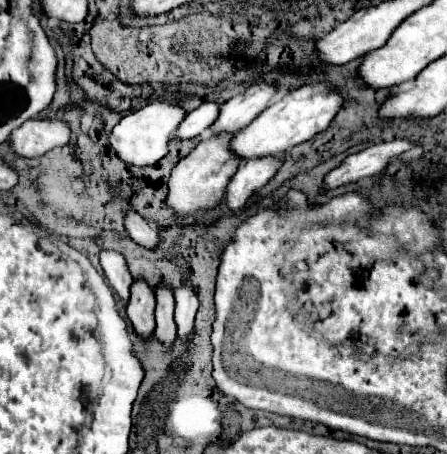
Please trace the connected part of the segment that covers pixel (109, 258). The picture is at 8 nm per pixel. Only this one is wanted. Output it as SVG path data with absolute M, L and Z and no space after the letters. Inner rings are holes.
M102 251L100 253L100 265L104 269L104 275L106 275L110 287L116 291L116 295L120 297L120 301L124 305L128 305L132 277L128 273L124 257L120 253L116 253L116 251Z

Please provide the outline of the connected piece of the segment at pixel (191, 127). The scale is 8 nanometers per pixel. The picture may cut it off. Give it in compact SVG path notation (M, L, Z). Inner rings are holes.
M206 101L198 109L194 109L192 113L188 113L184 117L184 121L178 125L178 129L176 129L176 133L172 137L178 139L178 141L194 139L202 131L206 131L206 127L210 127L210 123L214 123L216 117L218 117L218 105Z

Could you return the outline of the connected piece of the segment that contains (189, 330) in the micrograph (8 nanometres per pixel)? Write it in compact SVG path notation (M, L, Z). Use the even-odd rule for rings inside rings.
M182 285L174 291L176 297L176 311L174 311L174 319L178 325L178 339L180 341L190 341L194 335L194 315L198 309L198 299L196 293L192 291L192 287Z

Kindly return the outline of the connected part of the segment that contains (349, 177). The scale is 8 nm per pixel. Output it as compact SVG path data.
M396 139L396 141L390 141L390 143L372 145L372 147L364 149L364 151L360 151L360 153L348 155L338 167L334 167L330 173L324 175L322 191L326 193L330 189L354 183L354 181L358 181L362 177L376 175L376 173L380 173L388 165L388 161L394 155L400 155L400 153L412 149L412 147L414 147L412 141Z

